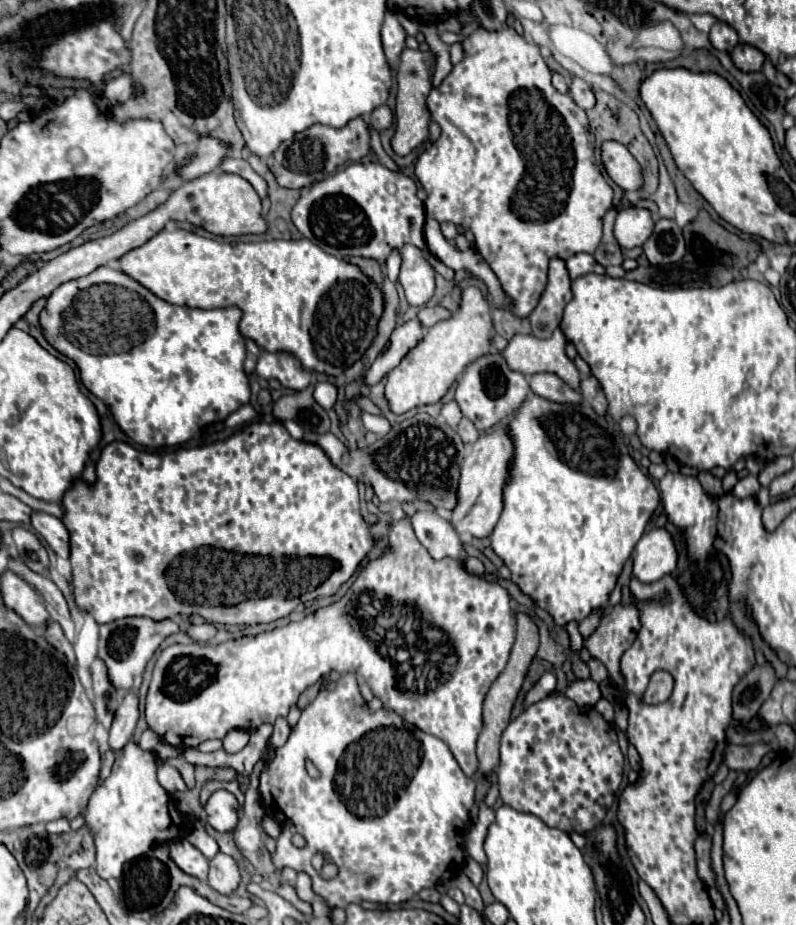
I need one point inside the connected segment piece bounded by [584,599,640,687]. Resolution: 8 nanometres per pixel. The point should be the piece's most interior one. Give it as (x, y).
(617, 630)

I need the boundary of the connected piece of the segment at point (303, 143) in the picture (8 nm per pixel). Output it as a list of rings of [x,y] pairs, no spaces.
[[[362,117],[352,119],[340,129],[328,125],[314,125],[302,133],[296,133],[292,141],[284,141],[268,159],[268,167],[274,173],[280,187],[304,189],[314,181],[320,181],[350,161],[358,161],[370,151],[370,129]]]

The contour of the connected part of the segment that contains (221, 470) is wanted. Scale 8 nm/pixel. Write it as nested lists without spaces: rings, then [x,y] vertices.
[[[280,421],[276,423],[250,423],[226,441],[216,441],[192,449],[176,449],[170,453],[146,453],[124,441],[112,441],[102,449],[96,465],[96,481],[90,485],[76,479],[62,497],[62,523],[70,533],[70,563],[72,585],[78,609],[90,613],[96,623],[112,623],[124,617],[148,617],[152,621],[174,619],[176,615],[202,615],[210,623],[226,625],[258,625],[286,617],[302,599],[318,595],[332,595],[338,587],[352,577],[358,563],[372,549],[368,525],[358,509],[358,483],[342,473],[326,453],[306,441],[296,441],[288,435]]]

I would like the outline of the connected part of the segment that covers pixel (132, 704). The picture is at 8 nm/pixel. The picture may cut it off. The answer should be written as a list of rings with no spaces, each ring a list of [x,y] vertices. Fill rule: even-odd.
[[[128,693],[124,697],[122,705],[118,707],[118,713],[114,717],[114,723],[112,723],[110,735],[108,735],[108,747],[114,753],[120,753],[124,749],[124,745],[130,741],[136,721],[138,721],[138,697],[136,697],[136,693]]]

